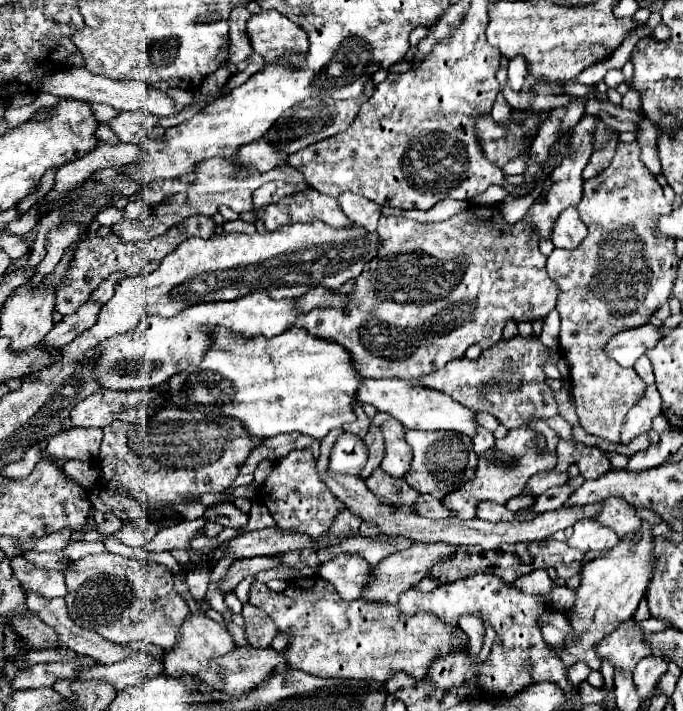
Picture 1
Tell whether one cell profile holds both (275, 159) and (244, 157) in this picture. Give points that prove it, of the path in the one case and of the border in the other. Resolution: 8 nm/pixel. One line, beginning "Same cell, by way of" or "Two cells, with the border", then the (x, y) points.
Same cell, by way of (267, 156)

